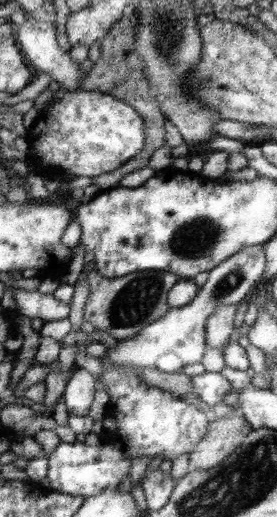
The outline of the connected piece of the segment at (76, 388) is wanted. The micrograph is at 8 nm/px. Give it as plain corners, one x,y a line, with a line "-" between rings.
75,367
74,373
67,381
63,400
68,408
69,416
85,416
94,399
96,382
94,374
87,369

